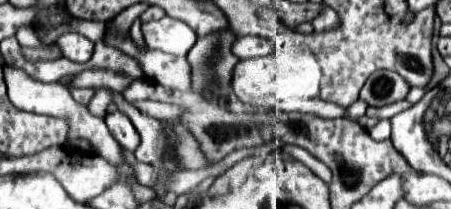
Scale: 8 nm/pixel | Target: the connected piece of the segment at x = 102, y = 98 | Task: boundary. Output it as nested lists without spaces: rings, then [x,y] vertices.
[[[98,88],[96,94],[94,94],[94,98],[92,98],[90,104],[88,104],[90,114],[98,114],[100,118],[104,118],[106,112],[108,112],[108,106],[112,104],[112,100],[114,100],[114,92],[112,92],[112,90],[108,90],[108,88]]]

